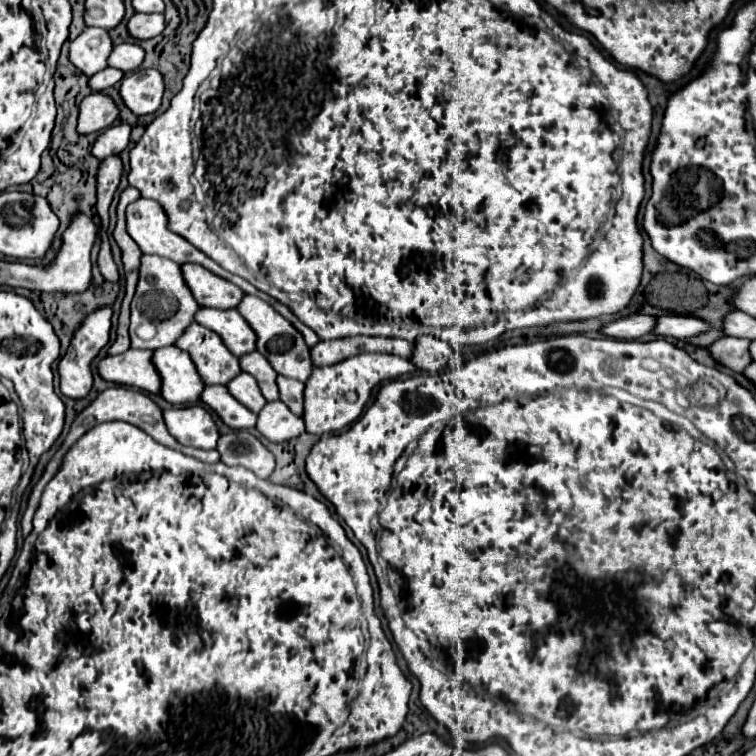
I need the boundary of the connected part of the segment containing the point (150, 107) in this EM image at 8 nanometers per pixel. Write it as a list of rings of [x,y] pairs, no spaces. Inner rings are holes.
[[[137,70],[121,80],[119,94],[135,116],[159,110],[163,98],[163,76],[157,70]]]

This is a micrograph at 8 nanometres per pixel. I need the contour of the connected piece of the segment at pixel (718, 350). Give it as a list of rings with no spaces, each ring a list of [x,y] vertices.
[[[723,336],[709,346],[709,354],[715,362],[731,368],[733,372],[743,372],[743,368],[747,364],[751,364],[749,340],[745,340],[745,338]]]

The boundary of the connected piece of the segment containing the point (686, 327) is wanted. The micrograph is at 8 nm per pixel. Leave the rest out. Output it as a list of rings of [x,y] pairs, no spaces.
[[[667,314],[659,316],[653,326],[653,334],[657,336],[673,336],[687,340],[691,336],[697,336],[707,330],[707,322],[693,318],[693,316],[677,316],[677,314]]]

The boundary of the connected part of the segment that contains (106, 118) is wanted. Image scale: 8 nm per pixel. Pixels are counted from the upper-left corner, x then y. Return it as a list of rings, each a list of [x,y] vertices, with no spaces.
[[[91,92],[79,104],[77,132],[83,136],[101,132],[103,128],[109,128],[117,116],[119,116],[119,110],[109,96],[101,92]]]

